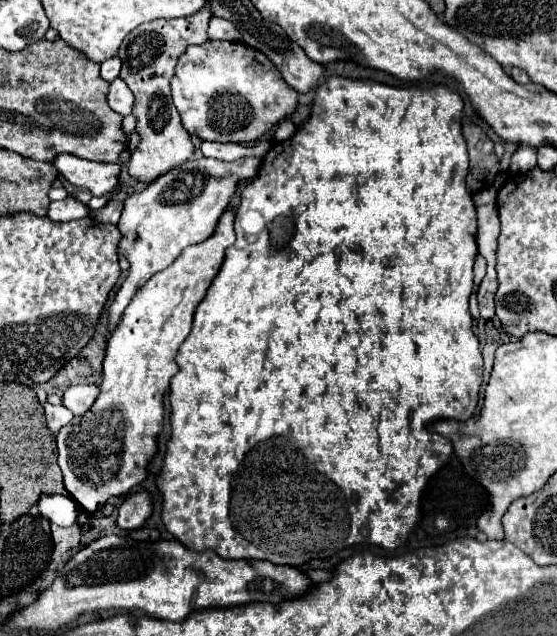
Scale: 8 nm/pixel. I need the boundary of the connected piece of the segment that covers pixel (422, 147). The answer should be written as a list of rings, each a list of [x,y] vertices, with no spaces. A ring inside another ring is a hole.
[[[329,77],[325,83],[321,83],[315,91],[315,99],[311,105],[311,115],[307,119],[307,123],[297,129],[297,133],[287,139],[287,141],[279,141],[275,143],[269,153],[263,157],[261,167],[259,167],[259,175],[243,189],[241,193],[241,205],[237,209],[237,221],[235,221],[235,233],[237,233],[237,241],[235,245],[231,245],[227,249],[225,261],[219,269],[219,273],[215,275],[211,287],[207,289],[205,299],[199,303],[197,311],[195,311],[195,321],[193,321],[193,329],[189,333],[189,337],[183,341],[183,345],[177,351],[177,365],[179,365],[179,373],[171,379],[171,443],[167,445],[167,453],[165,453],[165,465],[163,471],[157,479],[157,485],[163,493],[163,523],[167,527],[167,531],[171,535],[175,535],[183,545],[187,545],[189,549],[195,551],[205,551],[211,549],[217,555],[221,555],[223,559],[265,559],[265,561],[273,561],[277,565],[303,565],[311,559],[325,559],[331,557],[333,553],[349,547],[349,545],[357,545],[357,543],[371,543],[371,545],[379,545],[383,549],[395,549],[399,547],[407,535],[411,533],[411,529],[417,525],[419,521],[419,499],[421,499],[421,491],[427,483],[427,479],[441,467],[447,463],[447,459],[453,455],[453,445],[449,439],[431,432],[427,429],[427,425],[435,419],[445,419],[445,405],[463,405],[463,421],[469,419],[477,407],[479,401],[479,385],[483,381],[483,357],[479,351],[479,341],[473,333],[473,319],[469,313],[469,297],[475,291],[475,283],[473,283],[473,261],[477,255],[477,243],[475,243],[475,233],[477,233],[477,211],[475,211],[475,203],[473,203],[473,195],[467,189],[465,177],[467,177],[467,169],[469,169],[469,153],[465,147],[465,137],[461,135],[461,111],[463,111],[463,99],[457,93],[457,89],[451,87],[439,87],[439,89],[415,89],[415,87],[391,87],[391,85],[383,85],[377,81],[365,81],[365,79],[345,79],[345,77]],[[247,211],[257,211],[263,219],[265,219],[265,227],[259,233],[247,233],[243,231],[239,219],[247,213]]]

